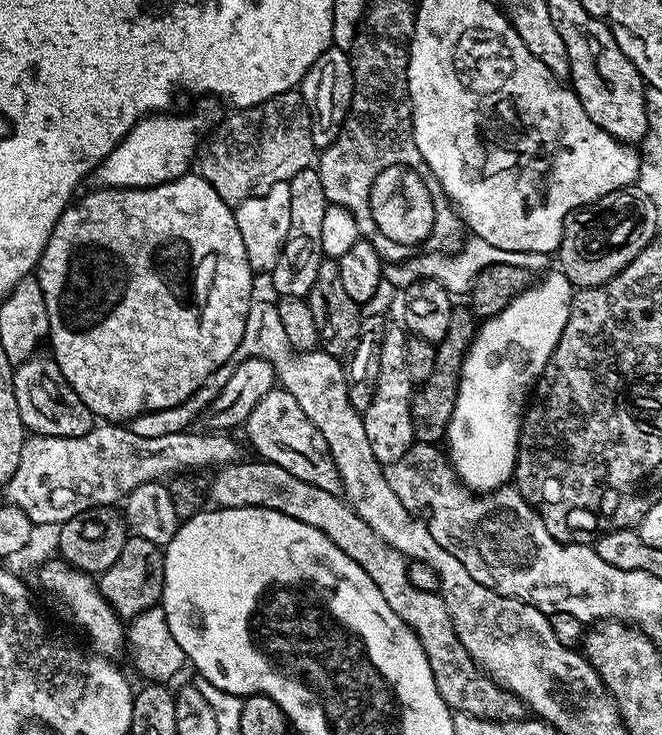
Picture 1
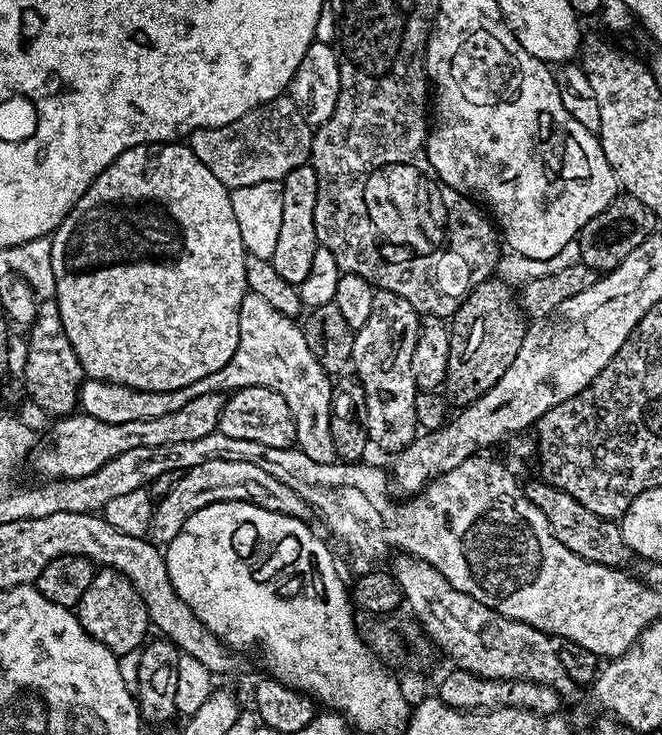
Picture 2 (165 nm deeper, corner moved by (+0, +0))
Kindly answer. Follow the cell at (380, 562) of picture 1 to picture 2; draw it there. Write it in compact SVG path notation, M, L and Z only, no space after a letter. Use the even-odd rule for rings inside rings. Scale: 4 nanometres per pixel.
M211 460L180 472L178 486L174 486L165 496L159 497L152 509L150 536L157 545L166 546L182 530L186 518L198 510L218 502L246 502L262 506L262 510L274 510L274 514L293 516L307 521L310 516L308 504L286 482L278 482L274 474L266 474L262 466L254 462L230 462L229 460Z

